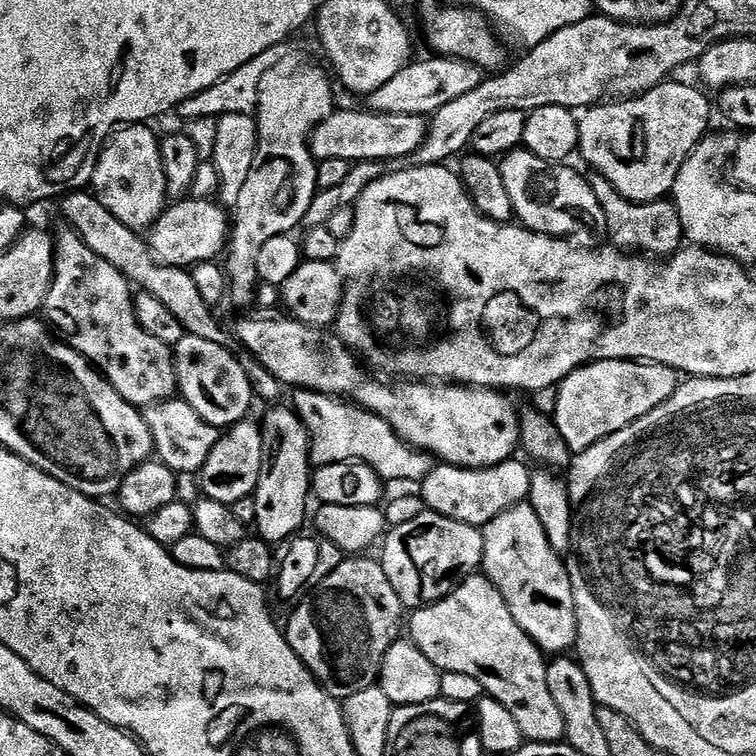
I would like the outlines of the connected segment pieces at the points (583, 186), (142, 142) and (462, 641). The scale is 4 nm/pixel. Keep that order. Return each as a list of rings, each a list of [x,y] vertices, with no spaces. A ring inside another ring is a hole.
[[[513,150],[499,161],[499,166],[515,219],[523,227],[544,236],[572,238],[579,228],[587,226],[586,217],[576,216],[572,200],[578,199],[587,190],[588,184],[574,169],[568,168],[567,163],[552,163],[527,150]]]
[[[124,126],[119,129],[103,145],[100,157],[95,157],[96,165],[92,168],[92,185],[90,191],[102,206],[106,208],[114,216],[118,218],[118,222],[122,222],[127,228],[133,230],[148,230],[161,214],[165,211],[166,205],[169,203],[168,192],[170,193],[170,185],[168,176],[164,173],[164,163],[160,160],[160,140],[151,132],[148,126]]]
[[[473,574],[451,596],[437,604],[417,608],[411,615],[412,621],[408,624],[409,634],[407,633],[411,643],[422,650],[422,654],[426,654],[426,658],[430,658],[430,662],[434,662],[441,673],[453,672],[474,678],[491,699],[506,706],[506,710],[514,714],[514,722],[522,726],[529,741],[554,744],[565,739],[562,710],[558,710],[558,702],[554,702],[548,685],[549,661],[540,647],[526,634],[526,630],[522,630],[522,626],[514,622],[514,614],[510,614],[502,594],[492,585],[491,580],[483,575]]]

